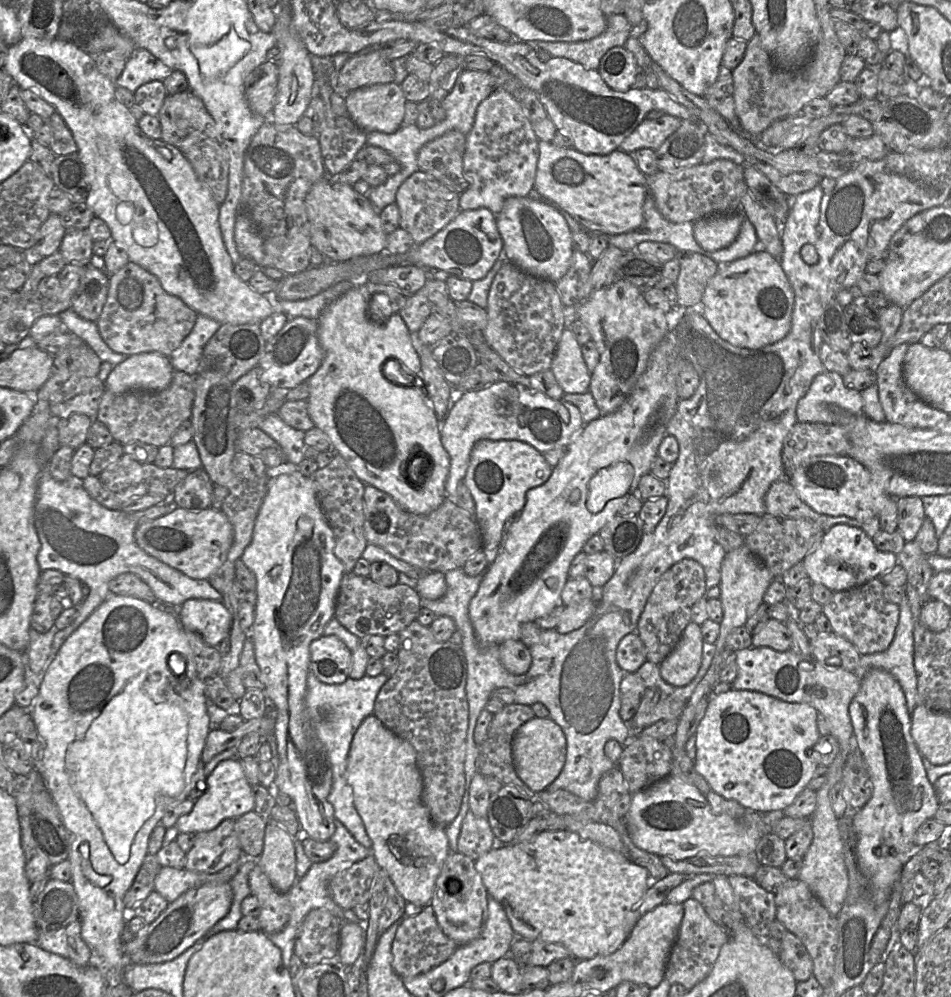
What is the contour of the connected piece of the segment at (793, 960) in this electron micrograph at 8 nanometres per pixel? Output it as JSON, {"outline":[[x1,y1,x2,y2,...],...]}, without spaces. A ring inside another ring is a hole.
{"outline":[[790,931,781,939,780,961,793,973,796,981,813,976,813,960,802,941]]}

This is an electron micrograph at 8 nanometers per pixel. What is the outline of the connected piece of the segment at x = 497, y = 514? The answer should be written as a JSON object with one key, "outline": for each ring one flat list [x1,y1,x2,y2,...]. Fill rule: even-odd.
{"outline":[[482,439,475,443,464,483,475,502,474,518,486,553,494,553,498,549,504,536,505,520,520,513,526,502,526,492,545,483,552,468,542,453,522,441]]}

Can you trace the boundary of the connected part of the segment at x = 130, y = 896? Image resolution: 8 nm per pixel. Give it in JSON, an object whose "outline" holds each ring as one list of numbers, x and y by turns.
{"outline":[[147,853,131,887,123,898,123,903,128,912,155,890,154,881,161,867,157,854]]}

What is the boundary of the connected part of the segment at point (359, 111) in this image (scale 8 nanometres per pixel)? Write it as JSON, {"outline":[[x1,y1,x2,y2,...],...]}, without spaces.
{"outline":[[394,82,358,88,345,98,351,118,366,133,395,133,403,125,406,102]]}

